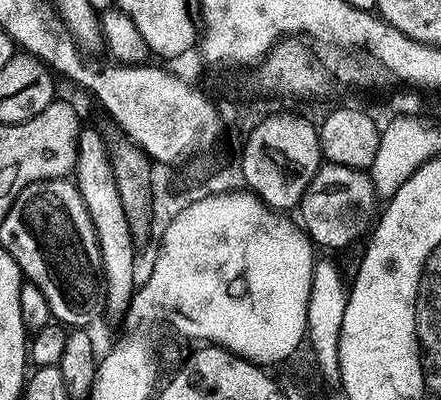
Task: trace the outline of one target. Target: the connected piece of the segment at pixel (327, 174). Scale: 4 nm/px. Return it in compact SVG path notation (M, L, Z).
M326 162L314 175L302 196L300 224L319 249L346 248L366 227L366 231L371 227L375 215L374 203L374 184L370 180L369 171Z

